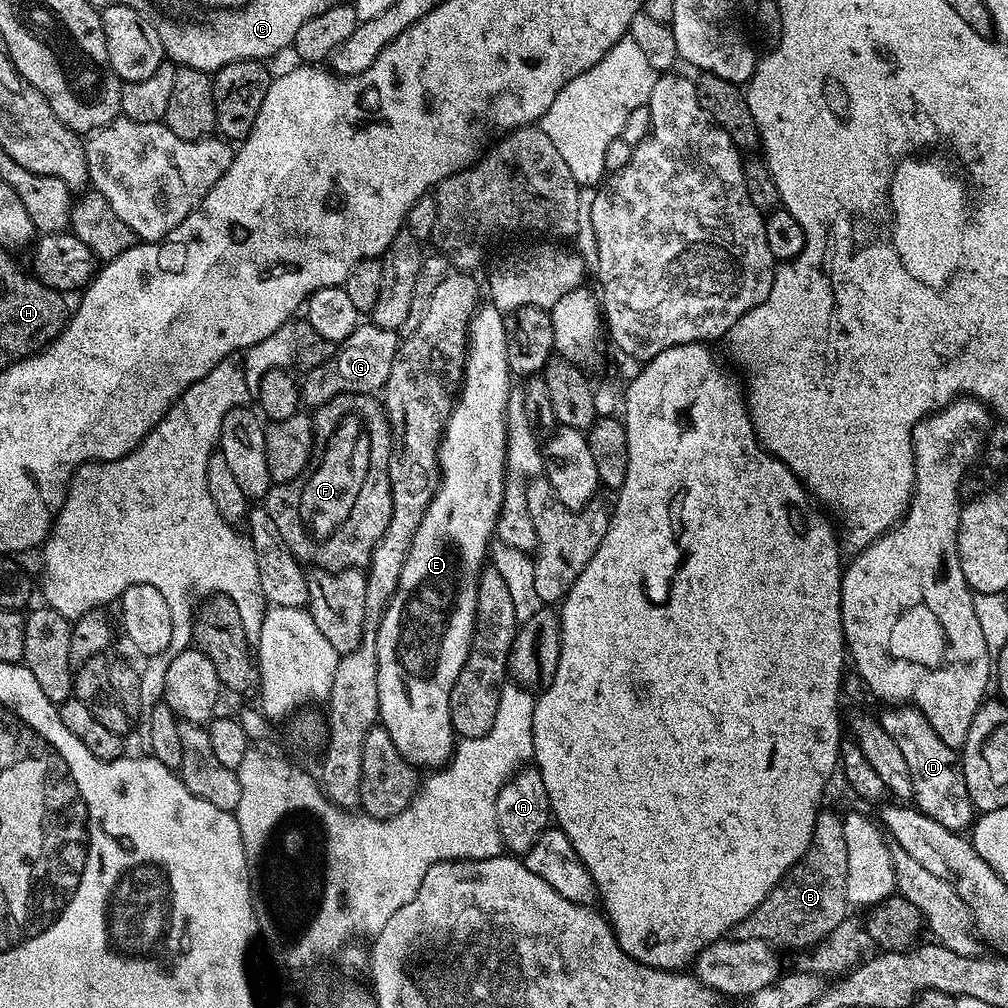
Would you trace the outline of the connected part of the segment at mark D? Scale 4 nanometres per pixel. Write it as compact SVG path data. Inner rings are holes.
M892 706L882 714L879 713L880 724L894 742L898 742L898 750L906 757L906 766L910 766L910 782L915 807L925 812L934 822L942 822L952 832L963 833L974 824L974 807L966 786L964 765L959 751L946 742L930 726L930 722L911 706Z

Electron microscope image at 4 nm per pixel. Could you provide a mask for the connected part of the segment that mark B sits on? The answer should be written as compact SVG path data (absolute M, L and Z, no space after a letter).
M822 810L816 815L816 825L806 854L776 883L774 890L734 929L738 940L767 940L773 945L789 944L808 950L824 940L849 915L846 874L848 851L846 830L841 813Z

